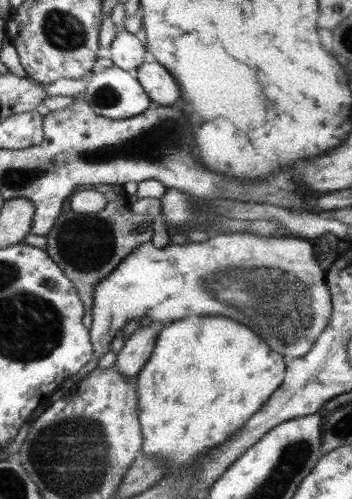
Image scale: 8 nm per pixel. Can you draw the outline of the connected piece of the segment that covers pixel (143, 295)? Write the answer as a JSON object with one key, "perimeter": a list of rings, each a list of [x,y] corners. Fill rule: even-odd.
{"perimeter":[[[228,233],[211,235],[208,240],[200,243],[169,243],[160,249],[151,241],[142,242],[112,273],[95,285],[93,307],[88,314],[93,355],[98,359],[106,355],[111,350],[116,333],[131,319],[150,317],[151,321],[167,324],[191,315],[224,315],[248,325],[274,351],[290,355],[286,359],[302,357],[311,351],[332,315],[326,271],[320,267],[312,247],[312,241],[291,238],[288,234],[266,237],[248,233]]]}

